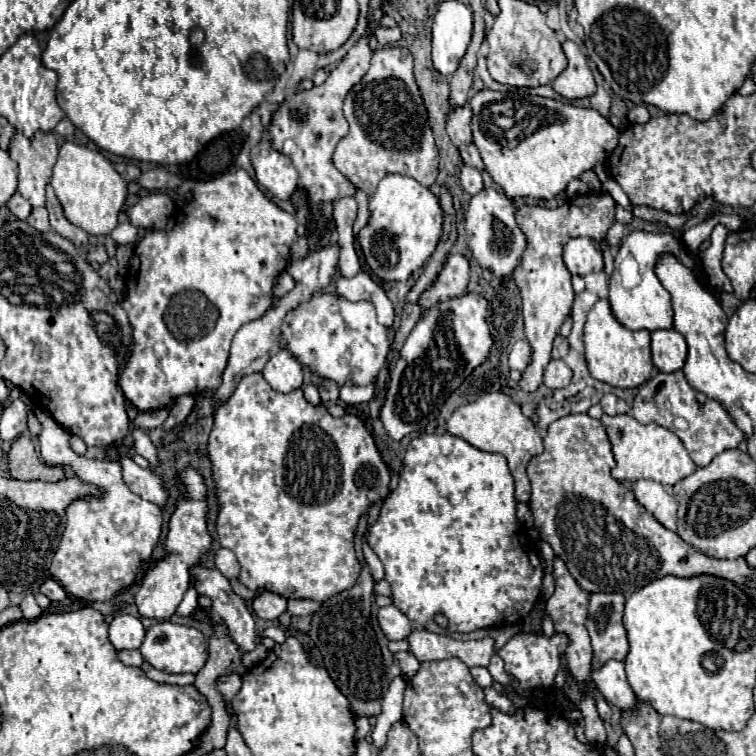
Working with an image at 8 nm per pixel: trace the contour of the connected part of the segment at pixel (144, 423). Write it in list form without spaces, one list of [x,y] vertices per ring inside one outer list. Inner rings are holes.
[[[158,409],[158,411],[148,411],[148,413],[138,413],[134,419],[134,425],[138,429],[154,429],[154,427],[162,427],[162,423],[168,417],[168,409]]]

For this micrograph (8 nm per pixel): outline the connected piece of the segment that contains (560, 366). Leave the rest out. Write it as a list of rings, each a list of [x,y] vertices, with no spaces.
[[[550,361],[548,367],[544,369],[544,385],[548,389],[560,389],[560,387],[566,387],[570,383],[570,377],[572,377],[572,371],[570,367],[564,363],[564,361]]]

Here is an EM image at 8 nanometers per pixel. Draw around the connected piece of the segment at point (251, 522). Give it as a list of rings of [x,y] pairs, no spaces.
[[[252,373],[246,375],[234,395],[228,399],[228,403],[224,403],[222,407],[216,409],[214,413],[214,427],[208,439],[206,451],[212,463],[212,477],[214,477],[214,485],[216,485],[216,501],[218,501],[218,515],[216,515],[216,533],[218,533],[218,541],[222,547],[230,549],[238,563],[240,563],[240,581],[248,587],[248,589],[268,589],[272,593],[278,593],[286,599],[296,597],[296,599],[316,599],[316,601],[328,601],[330,597],[350,589],[362,569],[360,559],[354,553],[354,533],[356,533],[356,525],[360,521],[360,517],[367,515],[367,522],[373,525],[378,519],[382,503],[390,491],[390,469],[388,465],[382,461],[376,443],[370,435],[370,431],[364,427],[364,423],[356,417],[356,415],[344,415],[340,419],[334,419],[326,407],[314,407],[310,405],[302,391],[296,389],[292,393],[278,393],[274,389],[270,389],[270,385],[264,381],[262,373]]]

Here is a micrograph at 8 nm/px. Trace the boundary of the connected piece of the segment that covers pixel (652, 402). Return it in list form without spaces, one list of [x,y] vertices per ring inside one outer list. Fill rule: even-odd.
[[[682,371],[658,373],[656,377],[648,379],[638,389],[638,395],[634,397],[632,413],[634,413],[634,419],[640,421],[642,425],[658,423],[658,425],[674,431],[680,437],[680,441],[684,443],[684,447],[688,449],[690,459],[698,467],[706,467],[716,455],[720,455],[726,449],[738,447],[738,443],[744,439],[744,433],[738,429],[732,415],[722,407],[722,403],[708,399],[704,393],[690,387]],[[680,417],[686,421],[684,429],[680,429],[680,423],[678,423]]]

